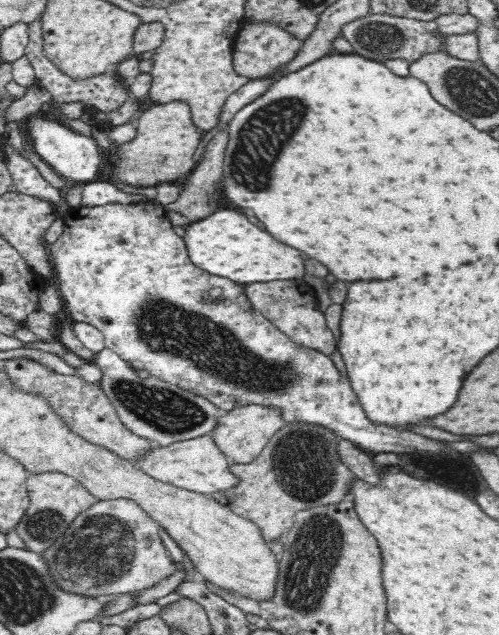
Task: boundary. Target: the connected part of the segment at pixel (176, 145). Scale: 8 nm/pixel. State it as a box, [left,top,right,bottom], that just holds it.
[107,101,203,187]

